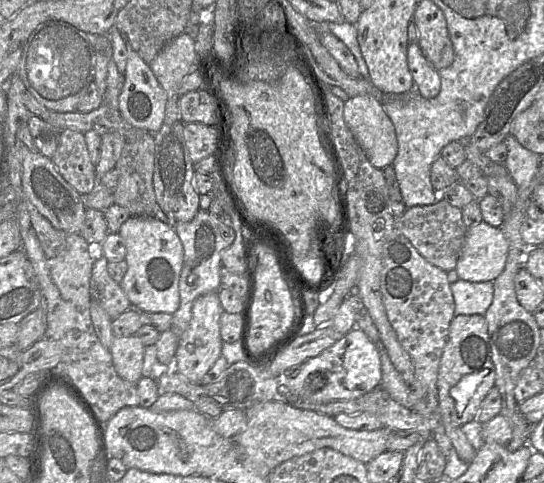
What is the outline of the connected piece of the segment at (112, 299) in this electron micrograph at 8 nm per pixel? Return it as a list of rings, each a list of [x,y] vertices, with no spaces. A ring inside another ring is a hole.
[[[90,243],[89,255],[94,260],[89,283],[91,302],[98,303],[114,319],[128,310],[131,303],[120,284],[109,275],[101,244]]]

